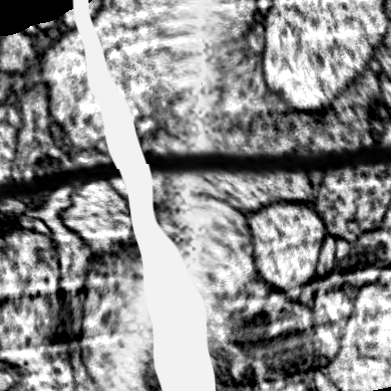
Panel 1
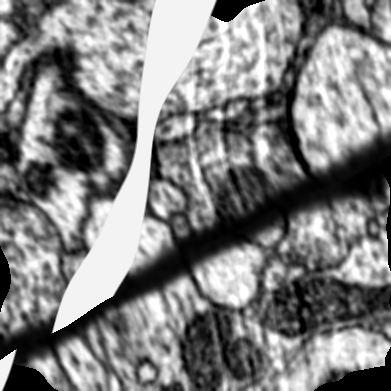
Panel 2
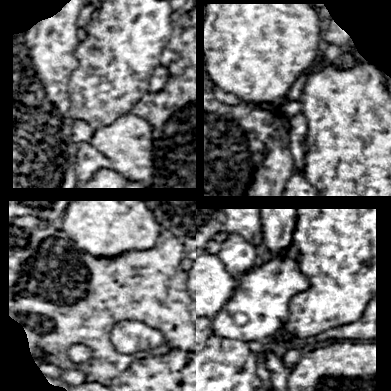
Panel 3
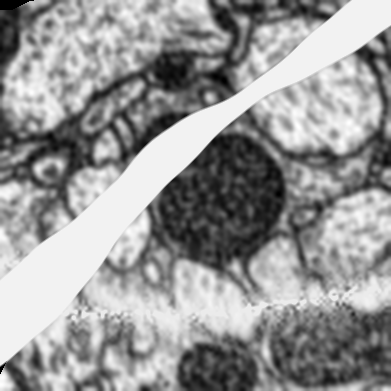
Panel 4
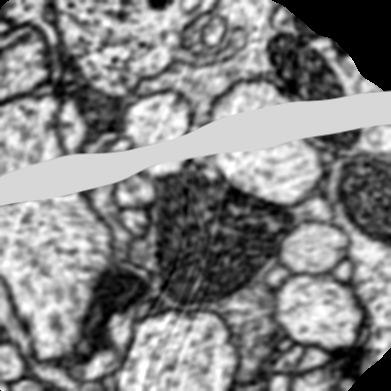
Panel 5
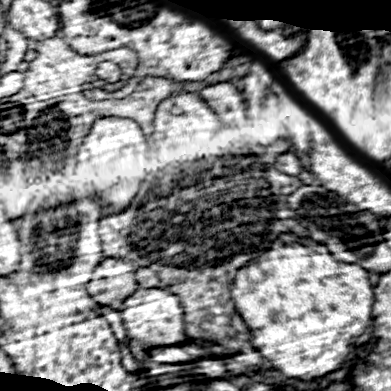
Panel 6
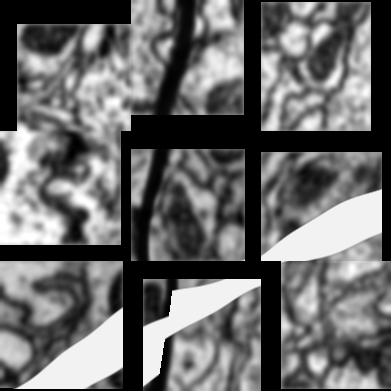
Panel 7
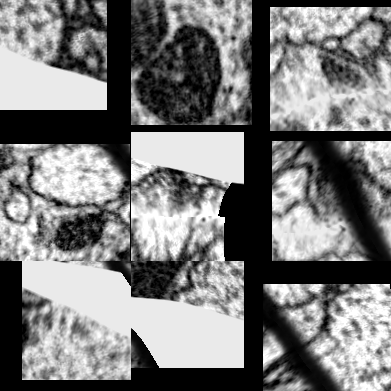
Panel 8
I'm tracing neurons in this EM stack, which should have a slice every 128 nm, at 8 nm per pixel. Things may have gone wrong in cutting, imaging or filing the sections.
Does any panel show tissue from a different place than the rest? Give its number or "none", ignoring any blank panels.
7

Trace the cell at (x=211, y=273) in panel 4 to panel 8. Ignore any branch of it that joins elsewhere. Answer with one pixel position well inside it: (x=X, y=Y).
(x=80, y=175)

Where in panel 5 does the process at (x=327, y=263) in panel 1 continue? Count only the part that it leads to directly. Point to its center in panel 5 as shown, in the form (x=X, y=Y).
(x=188, y=277)

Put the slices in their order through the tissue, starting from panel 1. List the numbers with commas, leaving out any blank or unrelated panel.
1, 2, 3, 4, 5, 6, 8

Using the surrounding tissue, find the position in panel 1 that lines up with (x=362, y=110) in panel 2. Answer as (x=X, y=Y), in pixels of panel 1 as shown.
(x=314, y=23)

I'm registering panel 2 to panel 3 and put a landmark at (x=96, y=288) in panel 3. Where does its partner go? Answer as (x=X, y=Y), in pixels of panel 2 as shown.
(x=178, y=326)

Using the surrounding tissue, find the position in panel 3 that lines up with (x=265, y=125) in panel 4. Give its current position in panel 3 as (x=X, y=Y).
(x=244, y=98)

